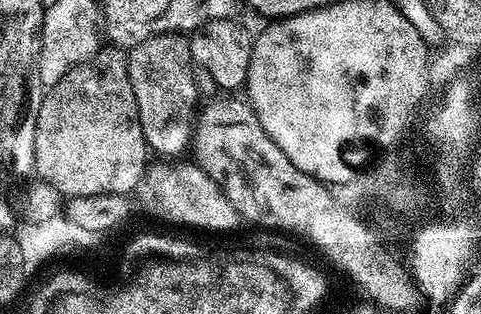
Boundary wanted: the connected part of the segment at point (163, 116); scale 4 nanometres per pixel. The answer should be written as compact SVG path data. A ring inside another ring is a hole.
M176 31L168 32L158 32L147 38L128 54L129 78L139 107L139 123L143 127L146 146L152 152L154 149L157 153L181 153L190 148L193 140L195 110L198 108L197 85L193 82L195 69L189 37Z

